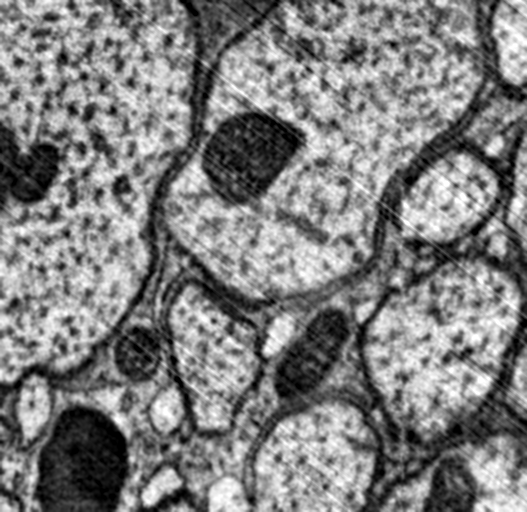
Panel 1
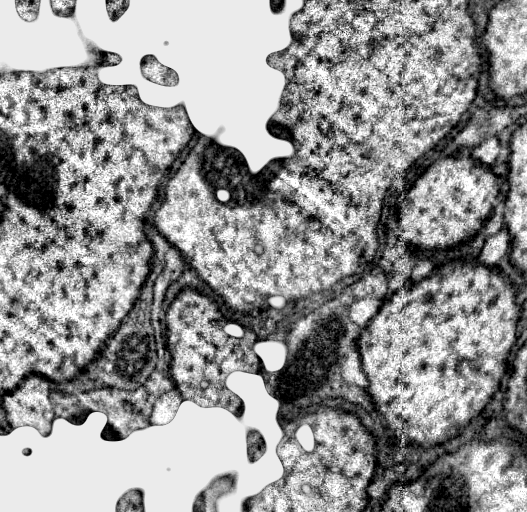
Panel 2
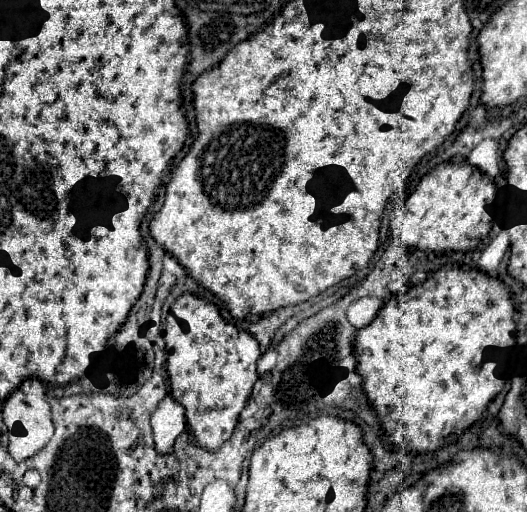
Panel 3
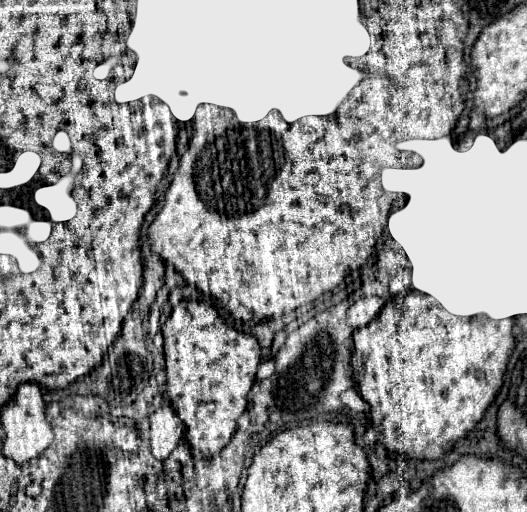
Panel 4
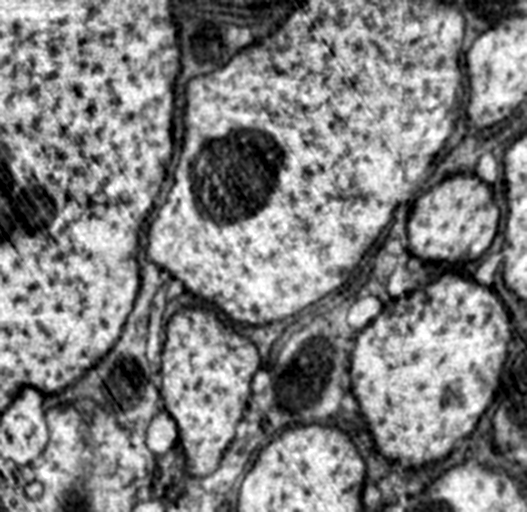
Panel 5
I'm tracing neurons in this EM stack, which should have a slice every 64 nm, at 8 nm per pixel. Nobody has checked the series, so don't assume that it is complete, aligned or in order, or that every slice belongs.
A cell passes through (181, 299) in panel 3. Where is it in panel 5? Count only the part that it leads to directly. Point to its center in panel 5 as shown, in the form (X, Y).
(208, 370)

